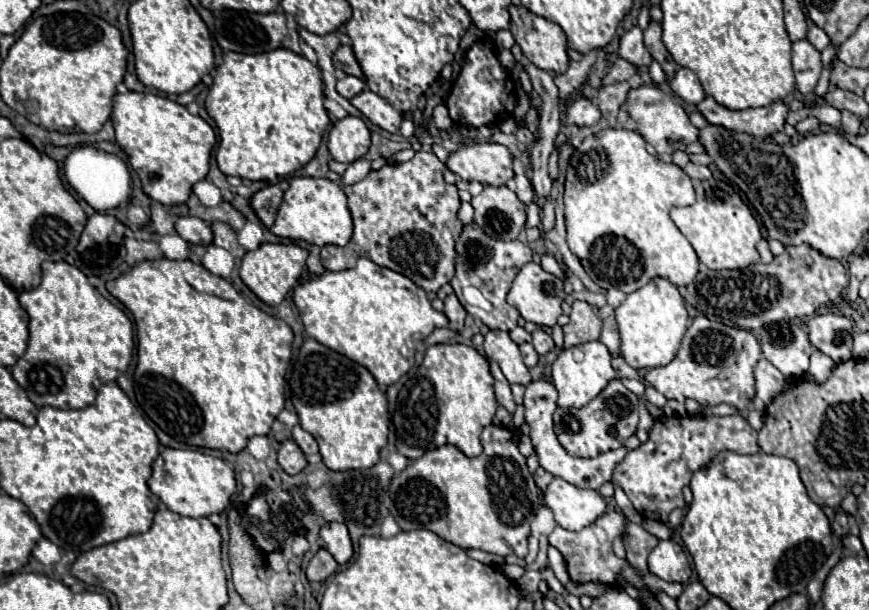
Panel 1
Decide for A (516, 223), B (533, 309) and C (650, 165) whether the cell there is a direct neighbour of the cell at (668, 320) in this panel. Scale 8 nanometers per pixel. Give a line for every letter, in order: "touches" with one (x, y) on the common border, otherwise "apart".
A: apart
B: apart
C: touches (655, 277)

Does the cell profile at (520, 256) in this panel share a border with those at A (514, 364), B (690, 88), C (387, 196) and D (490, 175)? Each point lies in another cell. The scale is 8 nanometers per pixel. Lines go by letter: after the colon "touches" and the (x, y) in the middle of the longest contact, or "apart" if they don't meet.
A: touches (500, 329)
B: apart
C: touches (455, 253)
D: apart

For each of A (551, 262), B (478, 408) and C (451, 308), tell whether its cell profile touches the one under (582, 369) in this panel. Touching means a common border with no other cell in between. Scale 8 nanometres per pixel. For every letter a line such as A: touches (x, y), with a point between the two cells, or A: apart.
A: apart
B: apart
C: apart

